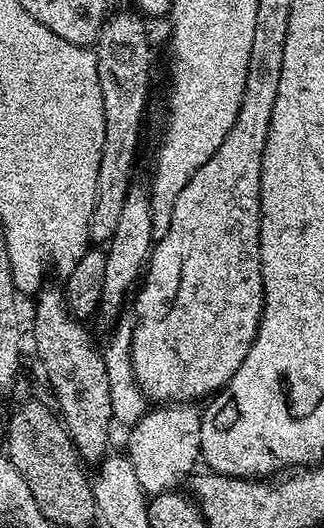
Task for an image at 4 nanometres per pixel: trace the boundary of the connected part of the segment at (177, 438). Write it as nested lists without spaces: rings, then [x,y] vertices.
[[[167,402],[152,407],[130,429],[129,434],[131,441],[125,448],[125,454],[133,462],[133,474],[137,474],[137,482],[141,482],[144,492],[148,494],[174,489],[183,479],[184,483],[200,463],[201,412],[194,403]]]

